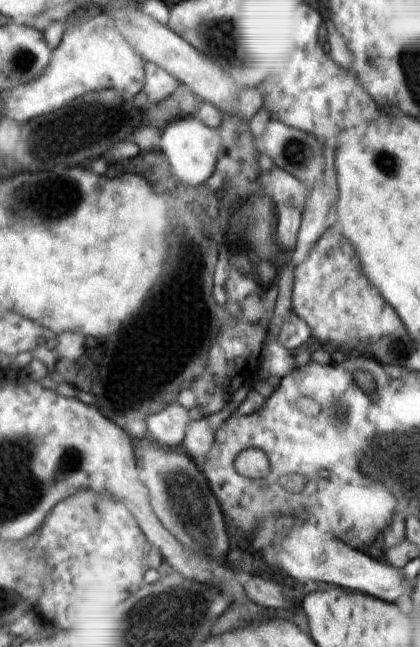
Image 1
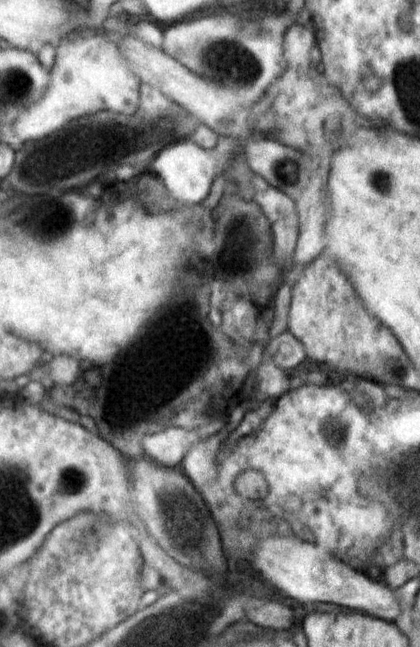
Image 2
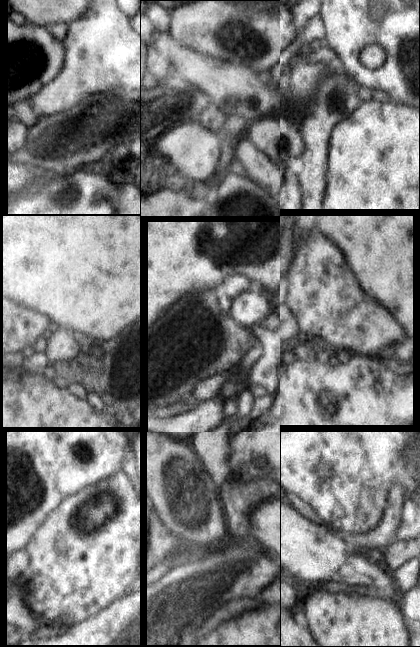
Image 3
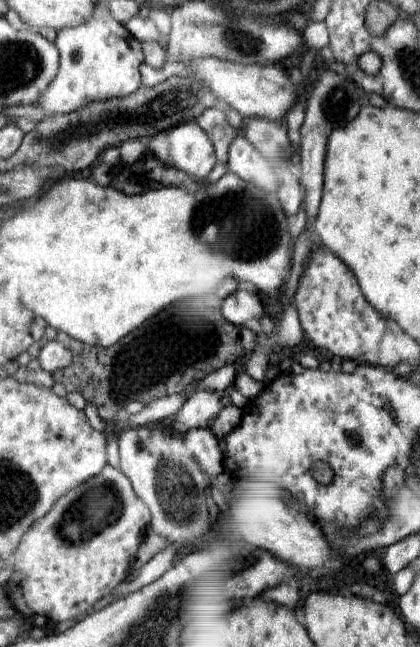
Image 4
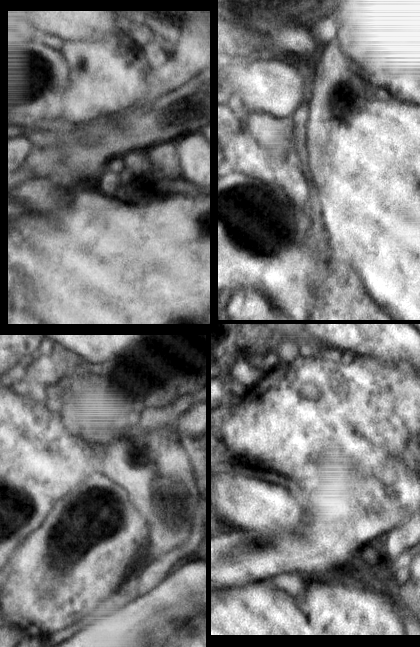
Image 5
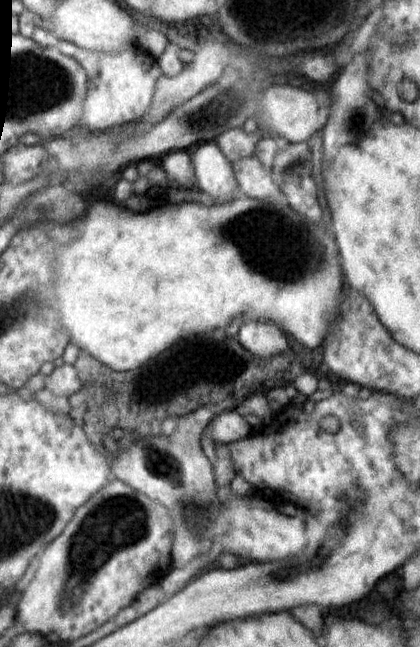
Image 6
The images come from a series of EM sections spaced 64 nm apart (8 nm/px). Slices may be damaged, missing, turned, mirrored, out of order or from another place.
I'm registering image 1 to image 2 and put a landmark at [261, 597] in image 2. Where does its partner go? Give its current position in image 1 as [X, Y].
[262, 576]

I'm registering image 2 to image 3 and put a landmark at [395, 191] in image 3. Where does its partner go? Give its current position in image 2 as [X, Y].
[393, 217]

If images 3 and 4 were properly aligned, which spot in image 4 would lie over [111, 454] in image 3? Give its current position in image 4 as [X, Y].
[105, 456]

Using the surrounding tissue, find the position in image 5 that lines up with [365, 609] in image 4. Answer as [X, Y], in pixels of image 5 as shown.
[365, 597]

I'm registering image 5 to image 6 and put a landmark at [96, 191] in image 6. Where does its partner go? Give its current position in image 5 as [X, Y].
[82, 182]

